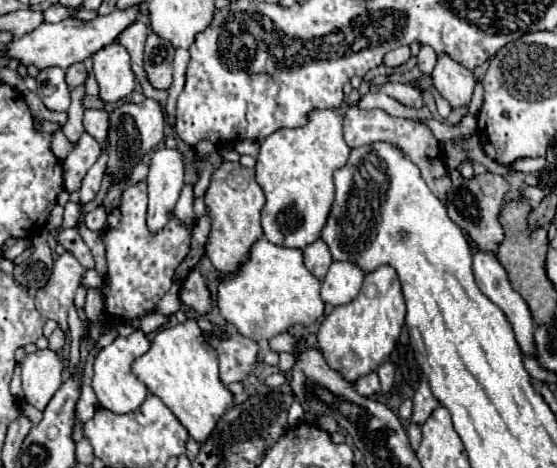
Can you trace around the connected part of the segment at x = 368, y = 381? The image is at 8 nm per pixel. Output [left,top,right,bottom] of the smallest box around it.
[354,371,380,397]

